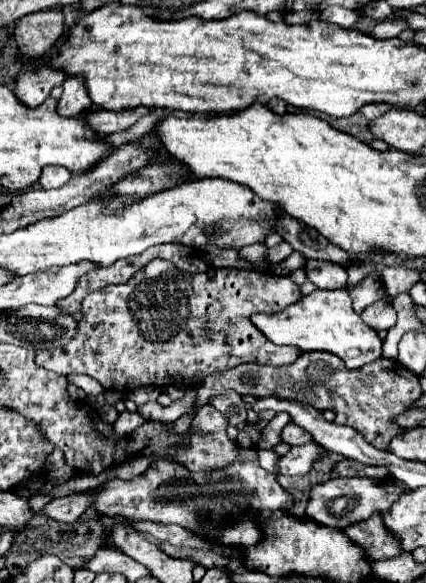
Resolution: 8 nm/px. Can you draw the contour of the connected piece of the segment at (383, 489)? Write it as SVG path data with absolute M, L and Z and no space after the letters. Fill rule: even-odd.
M336 477L336 479L328 479L328 481L312 487L306 515L320 525L334 527L334 529L342 531L350 525L370 519L372 513L382 515L384 511L388 511L392 507L392 503L396 503L396 499L400 499L400 495L402 495L402 489L400 489L398 481L392 477L384 477L384 479L372 479L372 477L344 477L342 479L342 477ZM338 501L342 501L342 507L338 507Z

